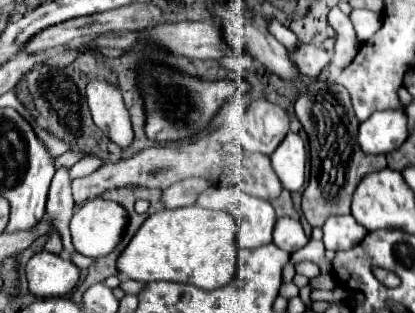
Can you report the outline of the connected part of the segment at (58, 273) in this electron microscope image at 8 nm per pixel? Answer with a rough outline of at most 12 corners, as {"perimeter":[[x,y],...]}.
{"perimeter":[[40,251],[28,261],[32,295],[62,297],[76,287],[80,269]]}

